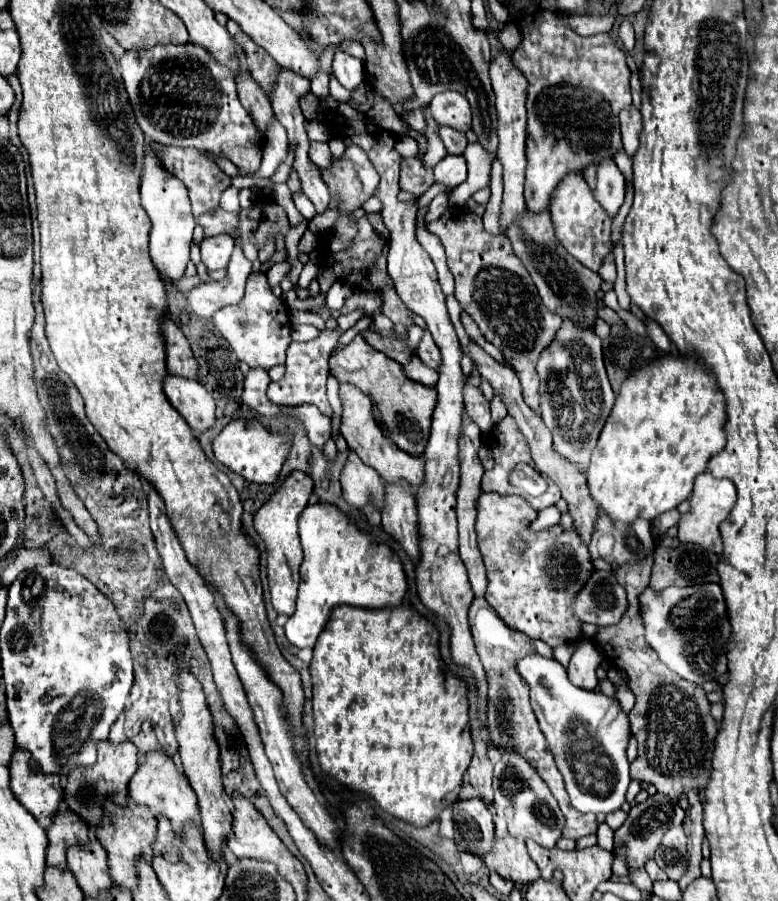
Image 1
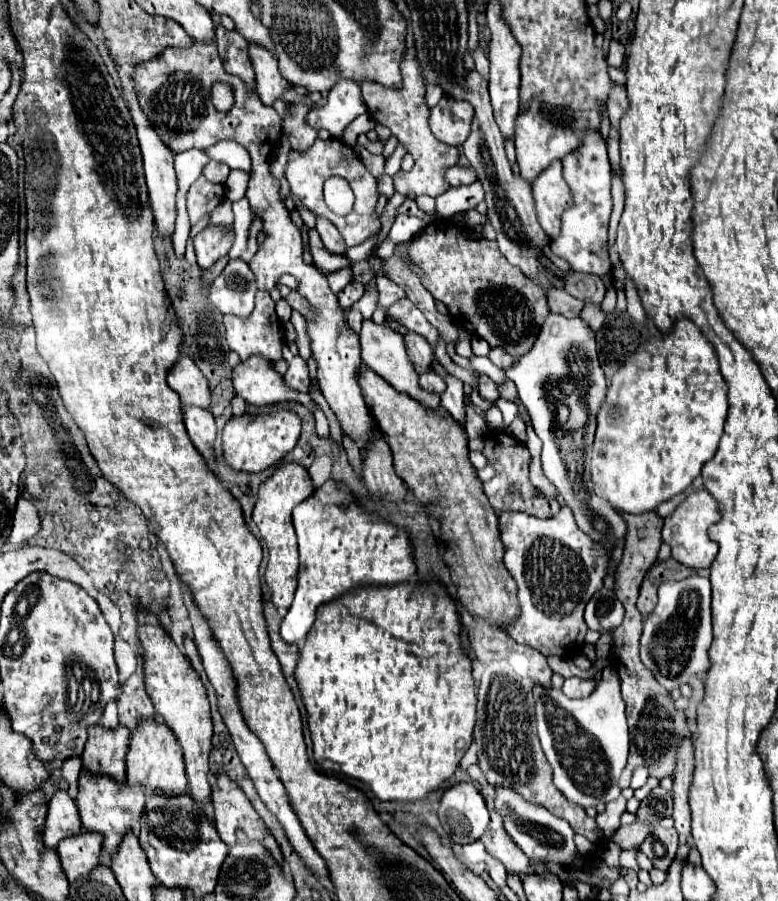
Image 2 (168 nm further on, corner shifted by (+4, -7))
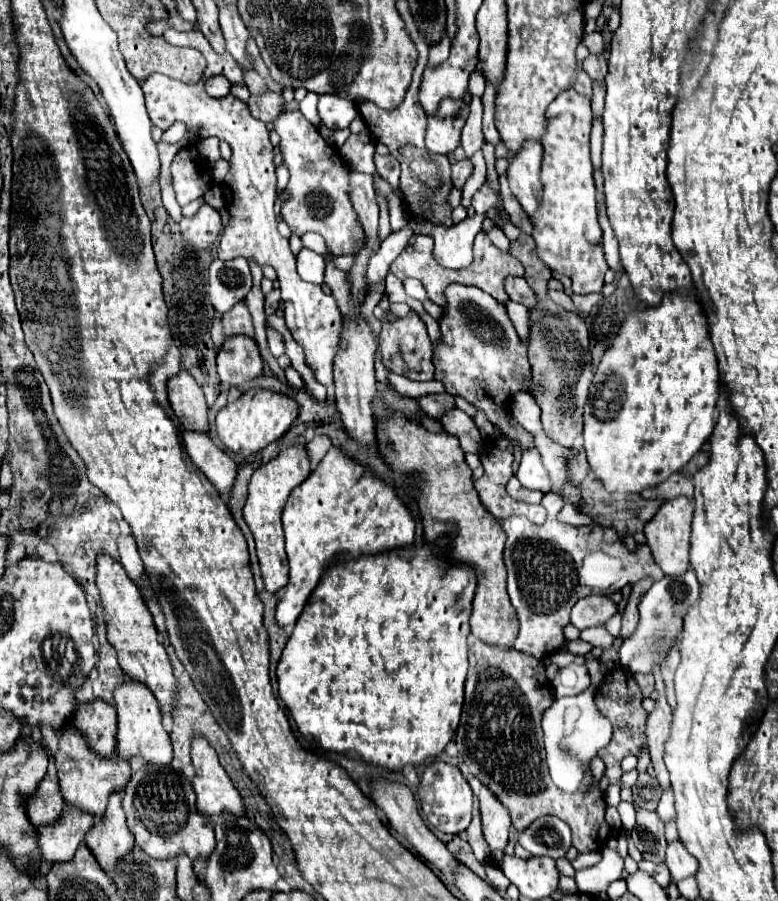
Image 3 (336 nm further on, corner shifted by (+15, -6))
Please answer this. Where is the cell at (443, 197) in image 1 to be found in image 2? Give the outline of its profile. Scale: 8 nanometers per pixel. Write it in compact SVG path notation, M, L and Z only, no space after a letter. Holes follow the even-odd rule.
M452 166L446 172L446 182L450 186L462 186L462 184L472 184L476 180L476 172L472 168L464 168L464 166Z

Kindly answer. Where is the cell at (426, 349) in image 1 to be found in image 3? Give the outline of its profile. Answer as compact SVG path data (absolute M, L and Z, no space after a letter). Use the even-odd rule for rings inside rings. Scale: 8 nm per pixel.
M423 395L423 397L417 397L415 401L433 419L439 419L441 413L447 413L449 409L455 407L455 401L451 395Z

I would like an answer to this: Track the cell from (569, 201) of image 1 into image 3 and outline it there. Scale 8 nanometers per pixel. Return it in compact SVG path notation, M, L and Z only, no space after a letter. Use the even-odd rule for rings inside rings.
M531 141L521 153L517 153L517 157L511 157L511 165L507 169L509 187L529 217L537 213L543 201L541 163L543 145Z

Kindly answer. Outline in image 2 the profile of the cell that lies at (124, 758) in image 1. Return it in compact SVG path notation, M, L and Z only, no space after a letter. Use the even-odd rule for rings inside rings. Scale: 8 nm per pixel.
M102 724L88 728L88 742L82 752L82 764L90 772L110 774L118 782L126 776L126 752L130 730L126 726L104 728Z

